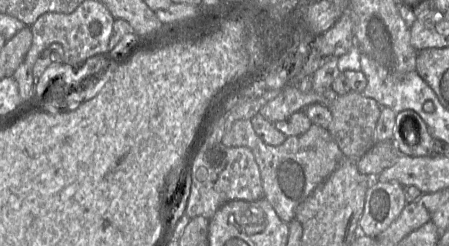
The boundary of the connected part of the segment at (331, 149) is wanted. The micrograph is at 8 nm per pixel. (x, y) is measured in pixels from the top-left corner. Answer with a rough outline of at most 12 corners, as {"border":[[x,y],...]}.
{"border":[[250,120],[224,135],[247,147],[264,198],[288,225],[344,158],[316,124],[270,146]]}

